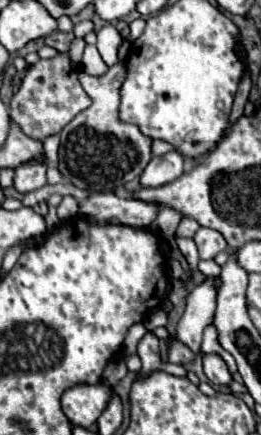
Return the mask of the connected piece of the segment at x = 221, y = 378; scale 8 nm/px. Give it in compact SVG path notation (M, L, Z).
M201 354L203 358L203 372L215 386L225 386L233 380L233 376L227 370L225 360L219 354Z

